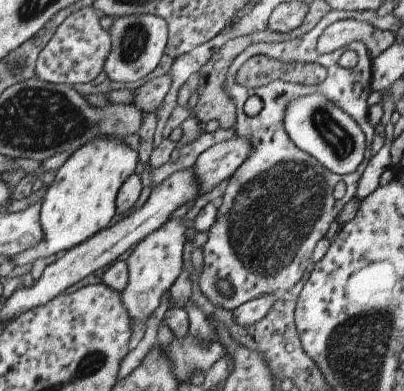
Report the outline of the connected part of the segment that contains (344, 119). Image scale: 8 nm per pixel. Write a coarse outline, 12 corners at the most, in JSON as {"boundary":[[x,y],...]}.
{"boundary":[[320,92],[292,100],[284,128],[336,175],[365,160],[364,132]]}

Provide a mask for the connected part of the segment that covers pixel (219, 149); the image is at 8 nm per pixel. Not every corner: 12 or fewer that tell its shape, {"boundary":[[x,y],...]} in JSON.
{"boundary":[[242,136],[217,143],[191,167],[200,195],[229,181],[252,152]]}

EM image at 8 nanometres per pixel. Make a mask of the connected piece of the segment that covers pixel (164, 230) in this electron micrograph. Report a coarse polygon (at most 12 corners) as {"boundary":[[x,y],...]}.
{"boundary":[[172,218],[128,256],[120,296],[147,322],[183,272],[186,227]]}

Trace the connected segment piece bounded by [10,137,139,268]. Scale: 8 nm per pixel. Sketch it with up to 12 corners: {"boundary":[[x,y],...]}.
{"boundary":[[94,139],[60,166],[41,202],[44,240],[23,268],[106,229],[139,154]]}

